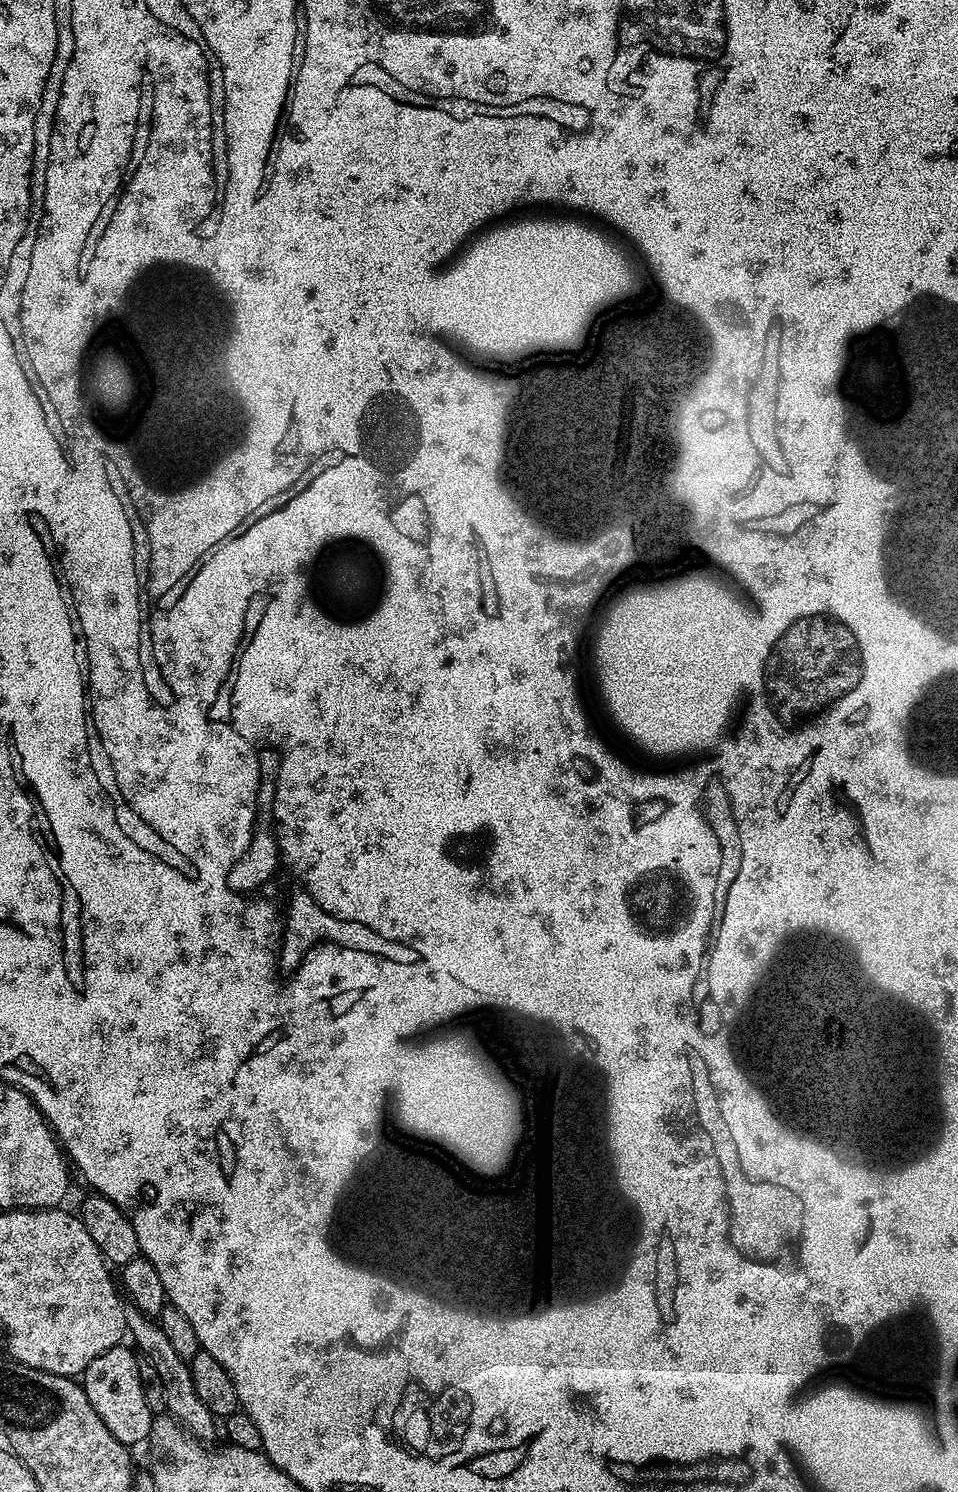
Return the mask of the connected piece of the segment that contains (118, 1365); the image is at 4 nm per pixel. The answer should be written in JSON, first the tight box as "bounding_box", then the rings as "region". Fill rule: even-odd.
{"bounding_box":[82,1346,154,1446],"region":[[[117,1346],[106,1350],[106,1354],[98,1354],[90,1366],[82,1374],[82,1387],[86,1398],[90,1398],[90,1406],[102,1418],[106,1430],[118,1438],[118,1442],[135,1446],[149,1439],[152,1434],[154,1413],[146,1402],[144,1383],[140,1377],[140,1360],[131,1347]]]}

